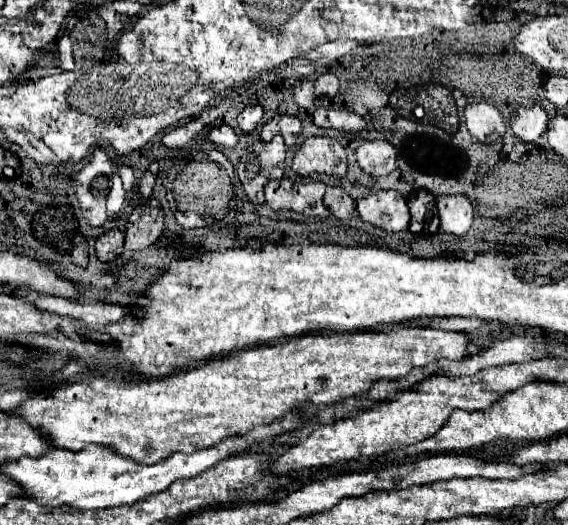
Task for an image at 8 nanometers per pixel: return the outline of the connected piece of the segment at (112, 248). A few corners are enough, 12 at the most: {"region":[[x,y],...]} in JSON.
{"region":[[115,228],[97,238],[99,260],[111,262],[123,250],[123,232]]}

